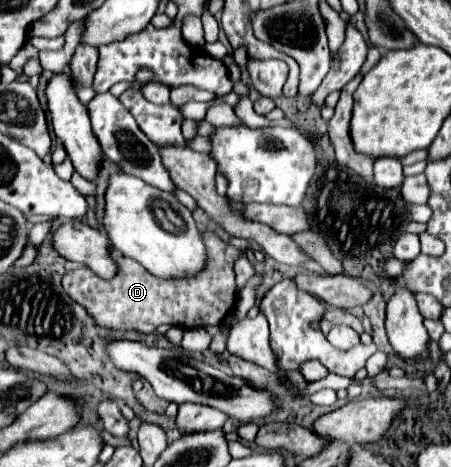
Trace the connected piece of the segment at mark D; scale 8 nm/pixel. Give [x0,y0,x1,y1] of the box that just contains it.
[61,232,239,334]

